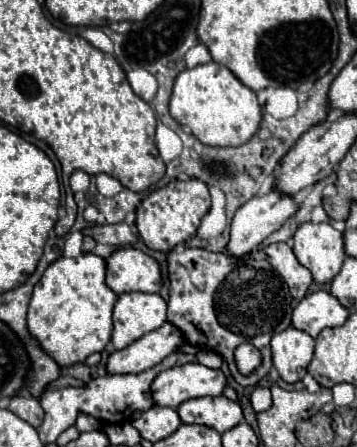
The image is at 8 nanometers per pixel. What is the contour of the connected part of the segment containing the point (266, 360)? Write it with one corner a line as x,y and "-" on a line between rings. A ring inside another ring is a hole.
273,243
261,251
257,251
255,255
245,255
241,259
231,257
227,253
211,253
207,249
185,249
181,253
169,253
167,255
167,263
169,263
169,313
167,319
179,327
185,335
185,339
199,347
199,349
213,349
215,353
219,353
227,363
229,363
229,371
233,375
233,379
241,385
257,385
271,369
271,347
269,341
275,333
285,331
291,325
291,313
295,309
295,305
307,295
309,285
313,283
311,271
307,267
303,267
297,257
293,255
293,249
287,243
-
241,343
251,343
261,351
261,365
257,371
253,371
251,375
241,375
235,369
235,349

